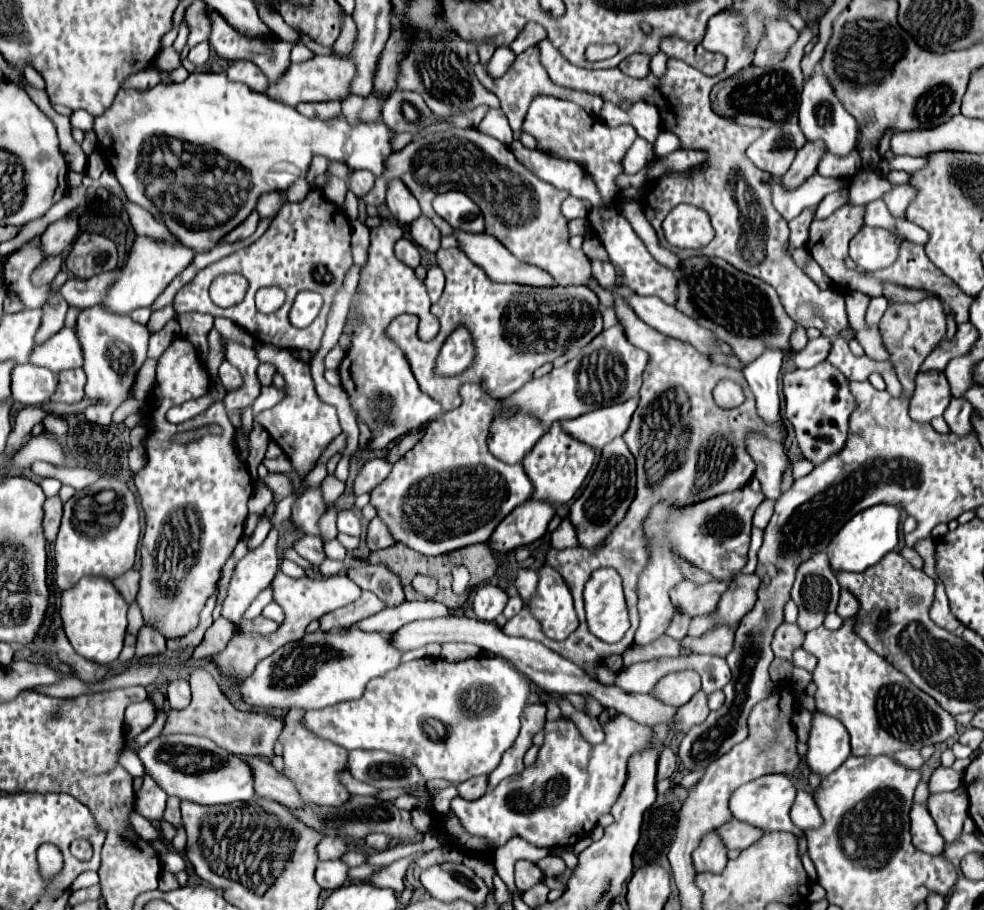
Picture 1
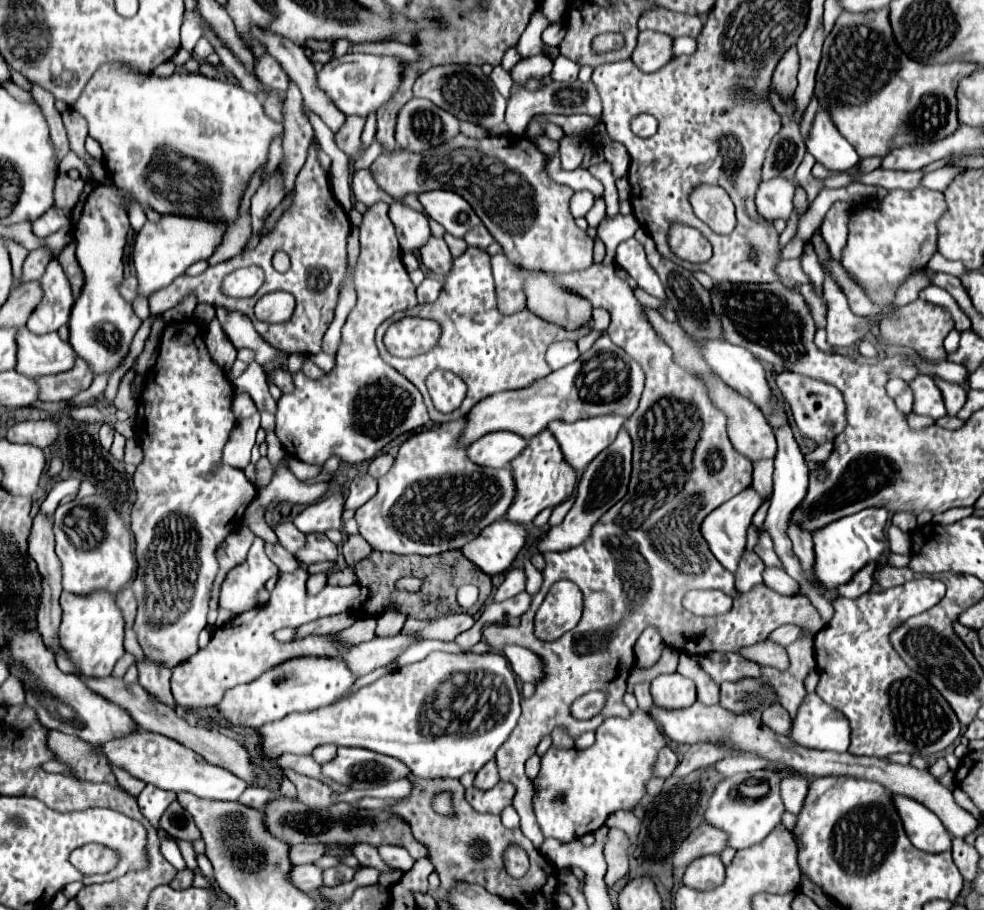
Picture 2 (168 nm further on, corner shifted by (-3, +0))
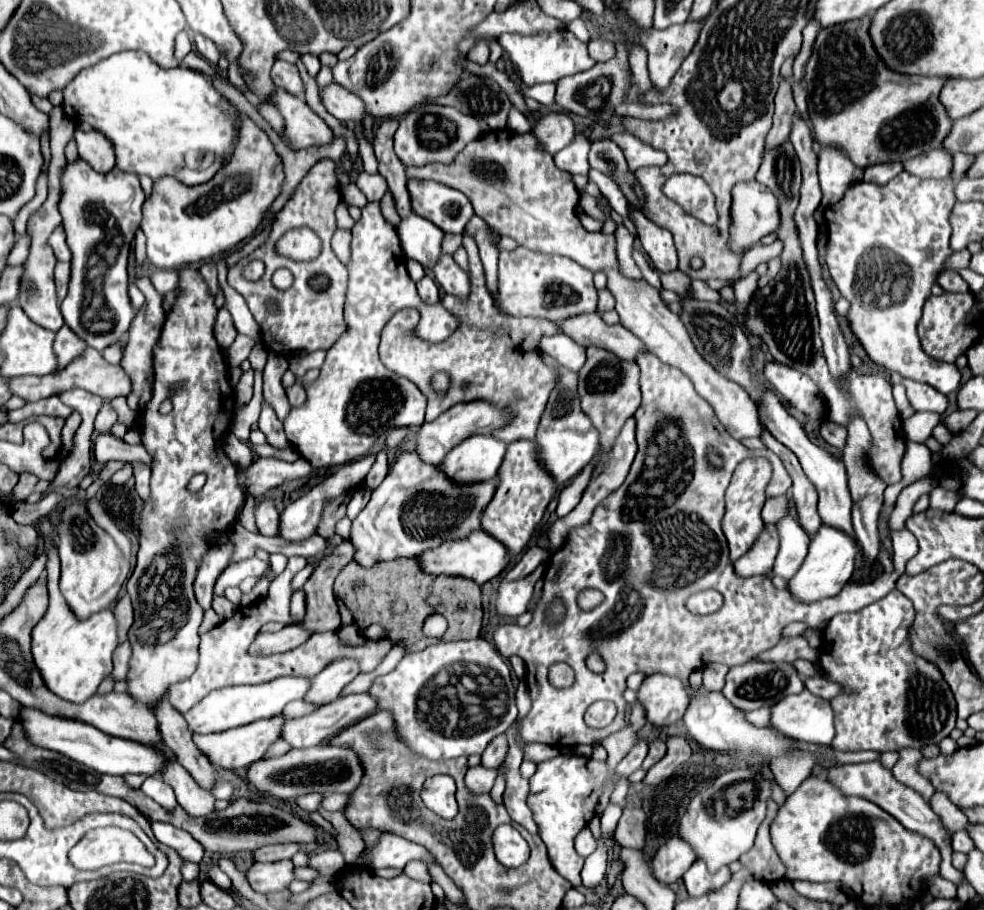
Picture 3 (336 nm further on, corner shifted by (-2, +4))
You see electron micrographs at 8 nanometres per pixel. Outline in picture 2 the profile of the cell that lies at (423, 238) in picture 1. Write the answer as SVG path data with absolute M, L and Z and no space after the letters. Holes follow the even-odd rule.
M431 237L427 241L427 245L421 247L421 261L429 271L433 271L439 277L445 277L445 273L451 271L453 257L451 257L447 243L443 239Z

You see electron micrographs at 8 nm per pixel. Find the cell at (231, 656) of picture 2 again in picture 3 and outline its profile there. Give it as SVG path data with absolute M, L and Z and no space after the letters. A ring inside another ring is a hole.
M290 557L284 573L280 573L268 589L268 595L252 605L240 607L230 619L222 621L218 627L202 635L200 641L200 661L198 669L190 679L184 683L176 683L170 687L170 703L180 711L186 713L192 709L196 703L200 703L212 689L226 687L226 685L256 685L256 683L266 683L272 681L274 677L284 677L284 675L302 675L302 677L314 677L326 667L326 649L324 655L312 655L314 649L294 649L288 653L278 653L278 655L268 655L268 657L258 657L250 655L248 649L260 631L260 627L268 621L282 621L282 623L292 623L292 613L290 613L290 599L292 599L292 579L294 575L304 569L306 559L304 557Z

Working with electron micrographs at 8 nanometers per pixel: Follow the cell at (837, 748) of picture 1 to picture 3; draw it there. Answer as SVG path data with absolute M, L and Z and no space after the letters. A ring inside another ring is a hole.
M804 689L798 695L784 697L772 707L772 727L786 737L798 741L814 741L818 745L830 745L834 729L834 711L830 701Z

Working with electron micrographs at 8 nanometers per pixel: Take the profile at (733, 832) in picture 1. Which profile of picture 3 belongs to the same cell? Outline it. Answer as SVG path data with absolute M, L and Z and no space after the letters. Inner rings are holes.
M674 835L658 849L652 859L654 877L666 885L674 883L688 871L694 861L696 851L690 849L690 843L686 843L680 835Z

